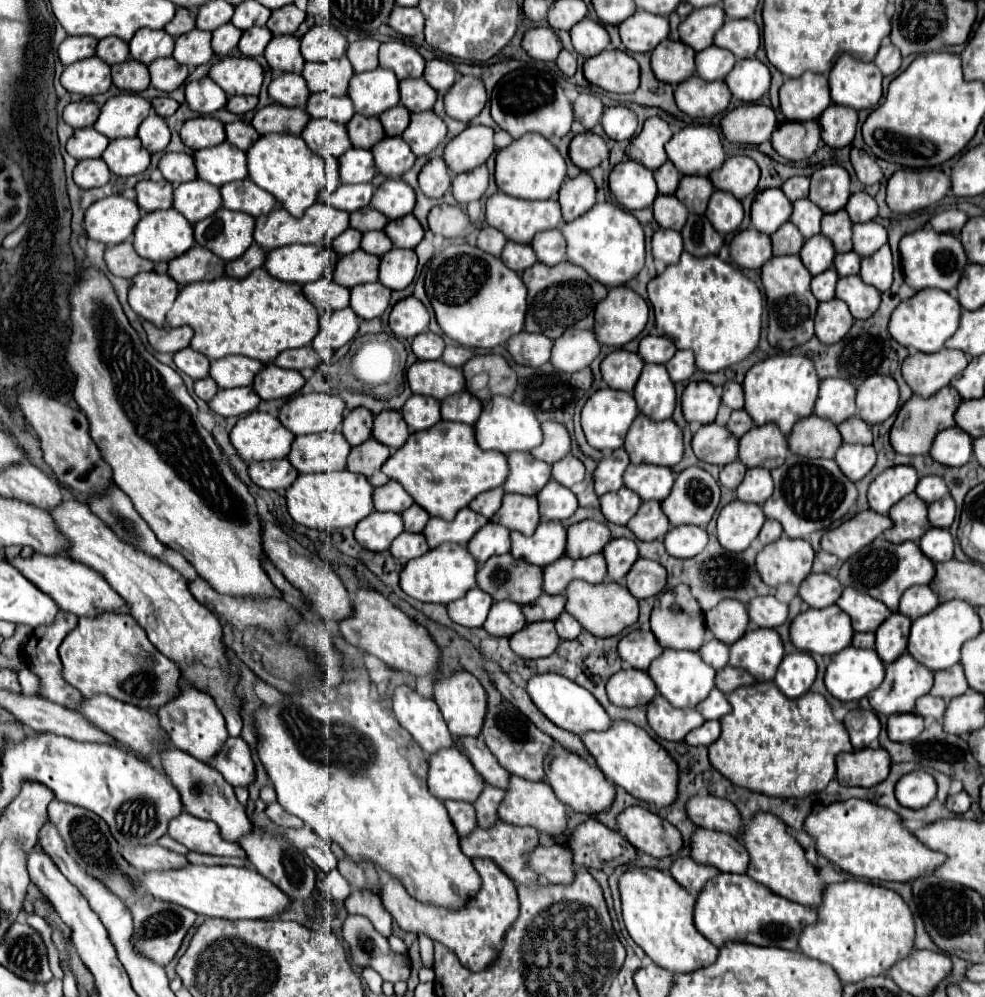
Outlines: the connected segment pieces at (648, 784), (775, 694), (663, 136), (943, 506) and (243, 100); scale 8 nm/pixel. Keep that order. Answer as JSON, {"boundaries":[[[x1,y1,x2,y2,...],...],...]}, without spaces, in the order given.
{"boundaries":[[[615,722,605,732,587,732,581,736,601,772,615,784,625,788,633,798,649,802,657,808,667,808,677,798,679,766,643,728,631,722]],[[755,682,751,686,741,686,739,690,729,694,729,704,733,712,723,716,721,722,721,736,717,742,709,746,709,762,711,766,729,778,735,786,767,794,779,798,803,798,807,794,797,790,797,776,811,774,815,778,815,792,821,792,829,780,835,776,835,756,841,752,851,752,853,746,849,742,849,734,843,722,835,720,827,700,821,694,807,692,797,700,783,696,775,682]],[[649,118,643,124,643,130,631,140,627,146,627,156,649,170,657,170,661,164,667,162,665,144,673,136,669,124,661,118]],[[951,496,929,504,929,522,935,528,949,528,955,518,955,502]],[[231,96,227,102,227,110,233,114,245,114,249,110,255,110,257,96]]]}

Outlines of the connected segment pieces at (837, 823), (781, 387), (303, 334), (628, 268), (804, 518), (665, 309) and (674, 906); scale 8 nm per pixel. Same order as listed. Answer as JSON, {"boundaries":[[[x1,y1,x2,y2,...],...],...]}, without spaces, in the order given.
{"boundaries":[[[859,798,835,802,813,812,805,820,805,832,815,838,815,850,819,854,835,862,843,872,867,880,913,882,915,878,931,874,947,858,923,846,915,834,903,826,897,812]],[[779,354,769,360,763,360,749,368,743,380,743,394,745,394,745,406,747,414,751,414,751,420,761,426,767,422,775,422,783,434,789,436,793,424,801,418,807,418,813,414,813,406,817,400,817,388,819,388,819,376,815,374,815,368,809,358,805,356,793,356,793,354]],[[265,268,253,270,247,278,219,278,183,286,173,308,167,312,169,326,191,326,195,336,191,348,217,360,229,354,243,354,263,364,275,360,283,350,301,348,313,342,319,332,319,314,303,296,299,284,279,282]],[[595,204,587,214,565,222,561,234,567,240,567,260,583,266,591,278,603,282,603,286,623,286,635,278,645,264,645,236,637,218,615,204]],[[789,454,783,466,771,470,771,476,775,490,763,504,763,514,767,518,779,520,789,538,807,538,815,530,835,528,857,500,855,484,839,470,833,460,801,458]],[[683,252,679,264,671,264,663,274,655,276,649,282,649,300,655,312,657,332,675,342,679,350,693,350,695,366,703,372,719,372,741,360,745,360,759,342,761,334,761,314,763,298,755,282,751,282,737,266,723,262,719,256,695,258,693,254]],[[631,868,621,876,619,890,625,928,635,944,641,946,657,966,671,970,673,974,685,974,715,962,719,948,715,948,693,926,695,896,687,894,687,890,683,890,683,886,679,886,669,874,661,870]]]}

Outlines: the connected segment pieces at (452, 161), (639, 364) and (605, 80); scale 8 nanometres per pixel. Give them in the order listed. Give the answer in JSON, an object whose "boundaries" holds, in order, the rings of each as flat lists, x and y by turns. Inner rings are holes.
{"boundaries":[[[467,126,461,134,447,142,443,160,453,174,463,174,473,170,493,154,493,130,487,126]],[[613,350,607,354,601,362,601,374,609,388,633,392,635,382,639,380,639,374,643,370,643,360,639,354,627,352,627,350]],[[603,50,585,60,583,72,591,84,607,92,627,94,639,88,639,64,623,50]]]}

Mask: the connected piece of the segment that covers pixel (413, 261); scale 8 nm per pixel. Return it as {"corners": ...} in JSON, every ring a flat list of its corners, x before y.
{"corners":[[391,248,381,256,379,282,389,290,407,288,417,272,417,254,405,248]]}

